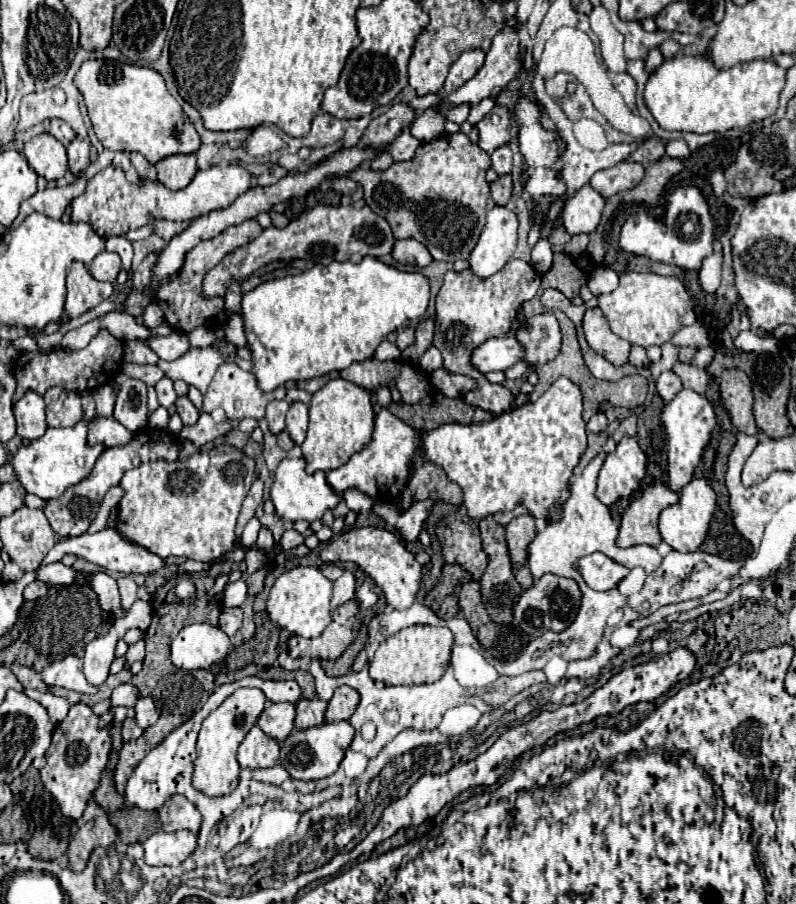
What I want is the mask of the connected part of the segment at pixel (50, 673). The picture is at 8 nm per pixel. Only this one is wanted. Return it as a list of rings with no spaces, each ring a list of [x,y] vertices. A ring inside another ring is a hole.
[[[66,656],[42,670],[42,680],[48,686],[62,686],[80,694],[96,694],[98,688],[88,684],[82,672],[82,660],[78,656]]]

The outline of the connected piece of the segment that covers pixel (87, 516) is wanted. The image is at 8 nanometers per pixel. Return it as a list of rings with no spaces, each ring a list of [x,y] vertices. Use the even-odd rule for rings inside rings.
[[[140,430],[134,434],[132,442],[124,444],[124,446],[116,446],[116,448],[106,448],[100,458],[96,460],[90,476],[86,476],[84,480],[80,480],[78,484],[74,484],[72,488],[68,488],[60,498],[56,500],[46,500],[44,504],[44,514],[52,526],[52,530],[60,536],[60,538],[68,538],[68,536],[80,536],[88,530],[90,522],[96,518],[98,506],[104,498],[104,494],[118,486],[122,474],[126,472],[126,468],[134,468],[138,464],[164,459],[174,461],[178,458],[178,442],[176,438],[170,434],[166,434],[164,430]]]

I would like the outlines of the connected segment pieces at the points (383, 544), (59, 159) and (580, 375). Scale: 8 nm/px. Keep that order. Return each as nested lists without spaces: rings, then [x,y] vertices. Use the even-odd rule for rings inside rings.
[[[380,528],[346,530],[346,532],[334,536],[330,542],[320,546],[320,558],[324,562],[354,562],[354,564],[358,564],[384,590],[388,606],[392,606],[396,610],[408,608],[414,602],[416,592],[420,588],[422,566],[404,548],[402,540],[388,530],[380,530]]]
[[[48,132],[28,140],[24,144],[24,156],[30,168],[46,180],[58,180],[68,170],[66,148]]]
[[[556,312],[554,316],[558,318],[560,328],[562,328],[562,350],[560,350],[560,354],[558,354],[554,360],[536,366],[536,374],[538,374],[540,380],[538,380],[538,384],[534,386],[534,392],[530,394],[530,400],[536,402],[536,400],[538,400],[538,398],[540,398],[540,396],[550,388],[550,384],[556,382],[556,378],[564,376],[564,378],[572,380],[572,382],[574,382],[574,384],[576,384],[576,386],[586,394],[586,402],[584,402],[584,410],[582,410],[582,418],[588,422],[590,416],[598,412],[598,402],[600,402],[600,400],[608,400],[608,392],[606,392],[608,386],[606,386],[606,382],[602,384],[600,380],[596,380],[596,378],[588,372],[588,368],[586,368],[586,364],[584,364],[584,360],[582,360],[582,354],[580,354],[578,340],[576,340],[576,328],[574,328],[574,324],[570,322],[570,318],[568,318],[566,314],[562,314],[562,312]],[[600,386],[602,386],[602,388],[600,388]],[[604,396],[606,396],[606,398],[604,398]]]

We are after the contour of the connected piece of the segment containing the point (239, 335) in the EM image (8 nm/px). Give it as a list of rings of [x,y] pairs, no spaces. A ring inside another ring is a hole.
[[[230,314],[228,322],[226,322],[226,340],[232,342],[234,346],[246,346],[246,338],[244,338],[244,324],[242,318],[238,314]]]

